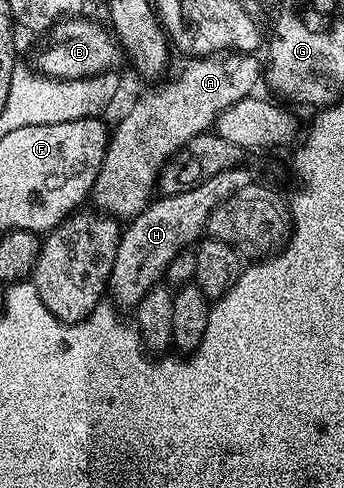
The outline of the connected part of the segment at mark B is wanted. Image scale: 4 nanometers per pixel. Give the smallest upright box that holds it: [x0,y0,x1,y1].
[36,16,122,81]

